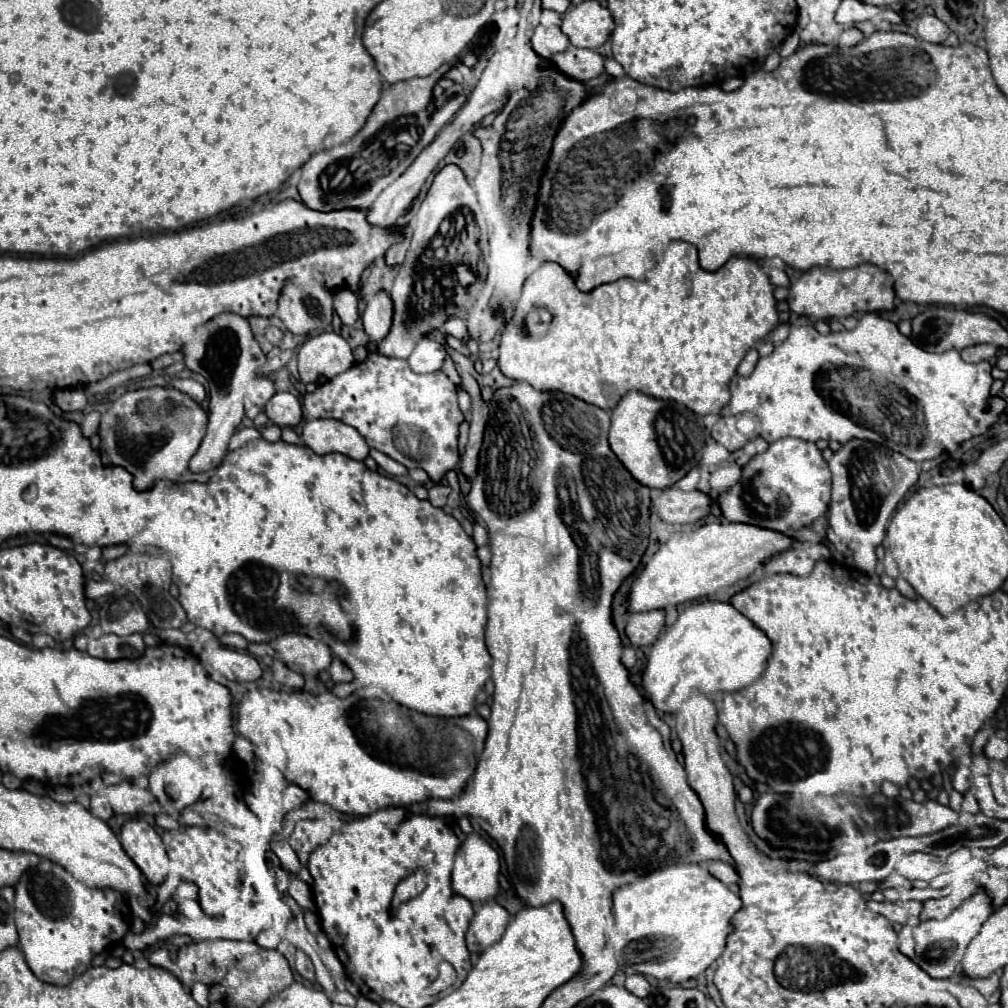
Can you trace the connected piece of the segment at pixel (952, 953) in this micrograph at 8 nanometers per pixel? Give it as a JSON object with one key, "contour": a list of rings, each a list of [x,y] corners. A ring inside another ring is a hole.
{"contour":[[[986,881],[980,883],[980,889],[970,895],[968,899],[962,901],[962,905],[948,915],[946,919],[930,919],[930,921],[922,921],[914,927],[914,941],[916,941],[916,959],[914,963],[924,969],[930,977],[936,979],[948,979],[952,975],[956,975],[956,969],[964,957],[964,951],[968,947],[968,943],[976,937],[976,933],[980,931],[980,927],[984,925],[984,921],[992,915],[994,907],[992,907],[992,897],[990,897],[990,885]]]}

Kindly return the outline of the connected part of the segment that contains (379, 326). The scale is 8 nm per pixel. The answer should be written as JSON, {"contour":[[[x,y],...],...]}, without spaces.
{"contour":[[[380,289],[378,293],[372,295],[362,315],[364,329],[370,335],[370,339],[374,339],[376,343],[382,341],[392,329],[392,317],[394,317],[394,301],[384,289]]]}

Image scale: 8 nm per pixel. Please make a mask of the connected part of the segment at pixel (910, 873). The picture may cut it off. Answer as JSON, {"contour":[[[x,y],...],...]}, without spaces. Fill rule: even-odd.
{"contour":[[[912,853],[902,857],[902,861],[896,865],[896,871],[910,881],[916,881],[916,879],[932,881],[934,877],[944,873],[944,861],[928,853]]]}

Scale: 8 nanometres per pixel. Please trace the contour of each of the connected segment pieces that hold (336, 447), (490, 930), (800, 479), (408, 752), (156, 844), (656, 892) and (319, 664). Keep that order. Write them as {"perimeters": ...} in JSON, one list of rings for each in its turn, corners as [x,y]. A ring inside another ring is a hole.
{"perimeters":[[[[310,419],[304,425],[302,439],[316,455],[340,453],[354,461],[364,461],[370,447],[360,437],[360,433],[336,419]]],[[[482,903],[474,907],[474,917],[466,931],[466,947],[470,953],[482,953],[494,945],[508,923],[508,913],[498,903]]],[[[792,437],[778,439],[770,443],[770,447],[764,453],[754,455],[742,467],[740,481],[726,493],[718,495],[716,505],[720,507],[720,513],[728,523],[746,523],[746,525],[756,525],[778,533],[798,531],[802,527],[812,525],[818,517],[826,515],[830,505],[830,469],[822,459],[822,451],[816,447],[816,443],[792,439]],[[756,475],[758,477],[768,475],[768,479],[772,477],[772,481],[776,475],[788,477],[794,483],[794,497],[784,503],[782,497],[778,495],[774,495],[774,501],[762,501],[756,489]]],[[[360,687],[352,695],[338,699],[330,691],[304,695],[302,691],[282,693],[270,689],[250,689],[236,705],[236,731],[254,745],[254,755],[282,771],[290,785],[306,791],[308,799],[328,805],[340,813],[366,817],[380,809],[396,809],[430,797],[456,797],[470,779],[482,753],[488,725],[478,715],[466,717],[432,717],[414,713],[414,719],[400,713],[398,705],[386,699],[366,697]]],[[[128,821],[122,827],[120,843],[150,885],[160,885],[166,881],[170,859],[152,825],[146,821]]],[[[670,865],[646,877],[626,873],[626,883],[612,893],[614,931],[610,935],[622,971],[682,983],[712,965],[730,933],[730,917],[742,905],[738,895],[710,877],[700,865]]],[[[300,633],[280,635],[274,641],[274,649],[290,669],[302,675],[318,675],[328,669],[334,659],[332,649],[324,641],[316,641]]]]}

